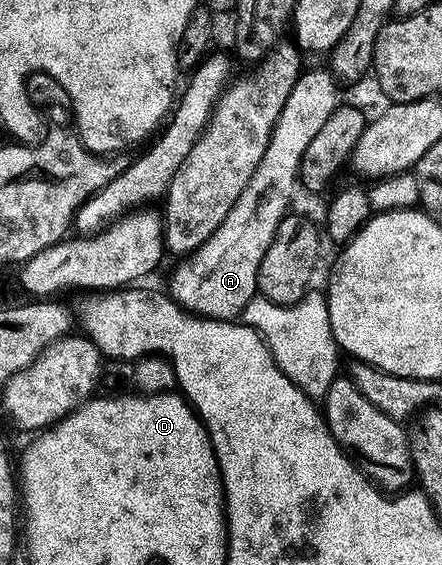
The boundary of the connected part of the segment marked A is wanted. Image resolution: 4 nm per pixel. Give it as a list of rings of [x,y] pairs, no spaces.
[[[328,70],[313,71],[302,74],[301,79],[295,85],[293,92],[287,97],[287,103],[283,113],[279,117],[277,127],[271,137],[271,145],[255,173],[251,177],[251,185],[239,197],[235,209],[227,213],[227,221],[219,225],[215,237],[207,241],[196,253],[182,258],[173,275],[173,291],[171,298],[182,310],[203,319],[220,319],[222,321],[237,321],[244,316],[247,305],[251,300],[258,298],[257,282],[259,281],[259,265],[263,265],[263,257],[267,257],[267,249],[271,249],[271,241],[275,241],[275,233],[279,233],[279,225],[290,214],[293,203],[293,194],[299,191],[301,178],[301,158],[303,153],[315,141],[315,136],[331,121],[331,117],[337,112],[339,100],[337,100],[338,80]]]

